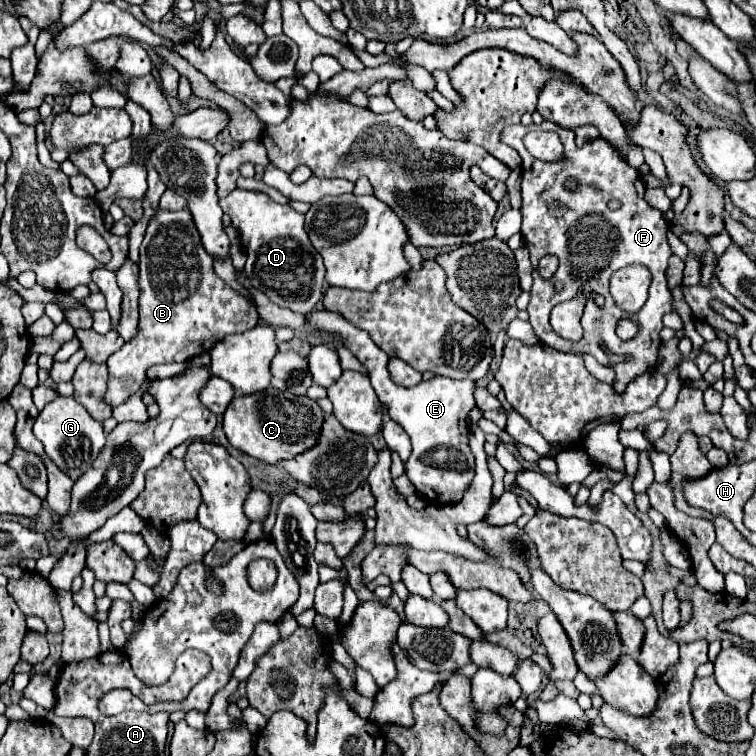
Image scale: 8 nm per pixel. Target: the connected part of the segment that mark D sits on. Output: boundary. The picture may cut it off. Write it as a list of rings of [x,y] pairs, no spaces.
[[[234,189],[228,197],[220,199],[220,207],[230,215],[232,225],[240,231],[240,239],[248,255],[244,271],[252,285],[280,307],[288,307],[304,315],[314,311],[316,303],[322,299],[324,265],[304,231],[304,215],[296,213],[290,205],[274,203],[260,191],[244,189]]]

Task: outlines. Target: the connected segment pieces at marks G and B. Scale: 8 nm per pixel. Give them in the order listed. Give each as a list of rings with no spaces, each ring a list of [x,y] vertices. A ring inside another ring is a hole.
[[[58,395],[38,413],[32,431],[36,439],[42,441],[44,453],[72,479],[78,479],[92,467],[94,459],[98,457],[106,441],[102,423],[96,421],[80,403],[76,403],[74,397],[62,397],[62,395]]]
[[[158,209],[140,245],[138,267],[140,331],[132,341],[112,353],[106,363],[110,375],[104,399],[112,409],[144,385],[144,375],[150,365],[184,363],[210,351],[226,335],[256,327],[260,319],[256,305],[216,275],[212,257],[206,255],[186,209],[174,213]]]

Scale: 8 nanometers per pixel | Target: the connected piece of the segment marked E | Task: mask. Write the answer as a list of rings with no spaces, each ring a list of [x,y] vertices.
[[[314,311],[308,315],[308,319],[310,319],[310,327],[326,329],[336,339],[340,339],[340,343],[344,343],[368,369],[378,399],[383,405],[388,405],[390,419],[394,419],[408,433],[412,441],[412,453],[404,463],[404,469],[406,469],[406,477],[416,487],[416,491],[436,505],[458,503],[470,479],[474,477],[474,457],[468,447],[468,435],[470,435],[468,413],[475,406],[476,383],[468,379],[456,381],[450,377],[436,375],[430,381],[418,383],[416,387],[400,387],[392,381],[388,373],[388,355],[382,353],[382,349],[370,339],[366,331],[354,327],[340,313],[332,313],[332,311]]]

